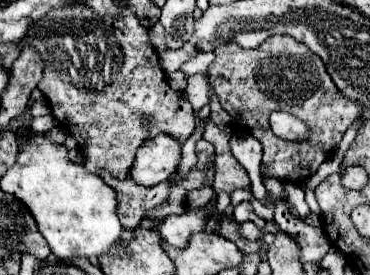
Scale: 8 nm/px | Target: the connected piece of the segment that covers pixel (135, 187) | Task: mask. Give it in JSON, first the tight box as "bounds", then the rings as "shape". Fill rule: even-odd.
{"bounds":[100,171,170,229],"shape":[[[102,171],[100,179],[116,191],[118,217],[124,229],[138,227],[142,217],[156,205],[164,203],[170,191],[170,181],[164,181],[154,187],[142,187],[138,183],[132,183],[132,179],[124,179],[124,181],[114,179],[110,171]]]}

